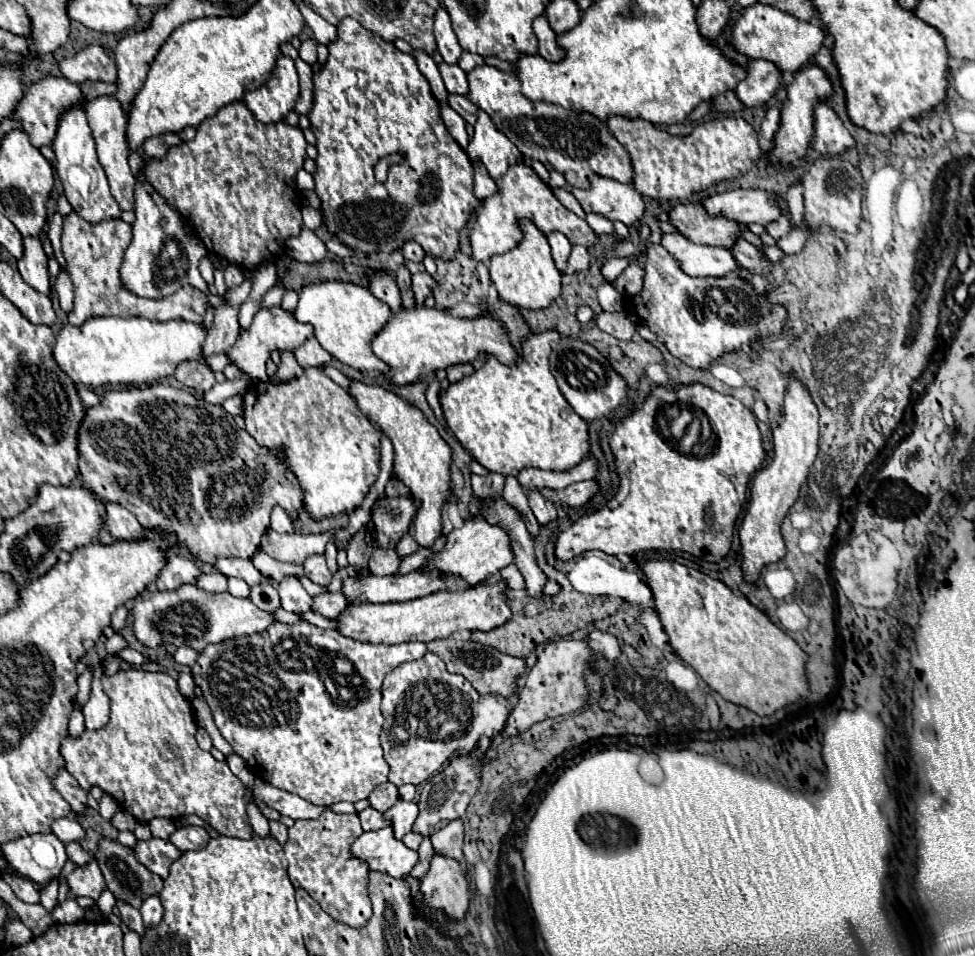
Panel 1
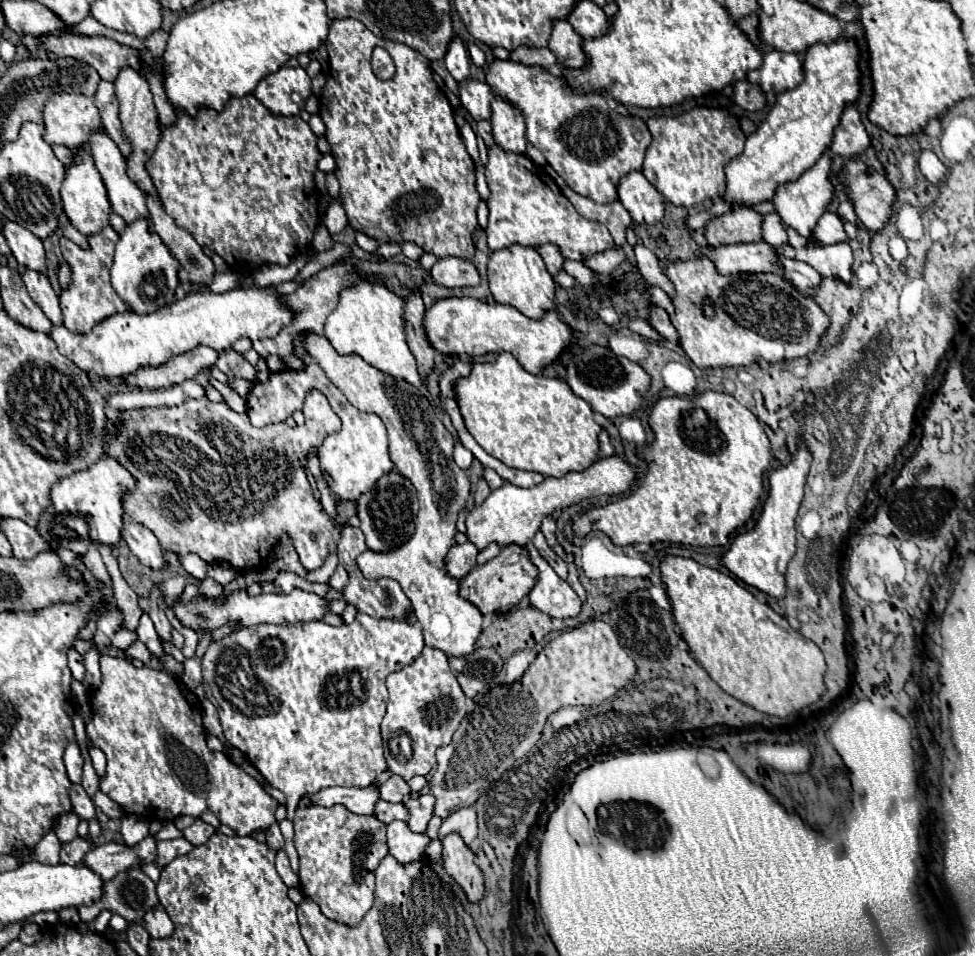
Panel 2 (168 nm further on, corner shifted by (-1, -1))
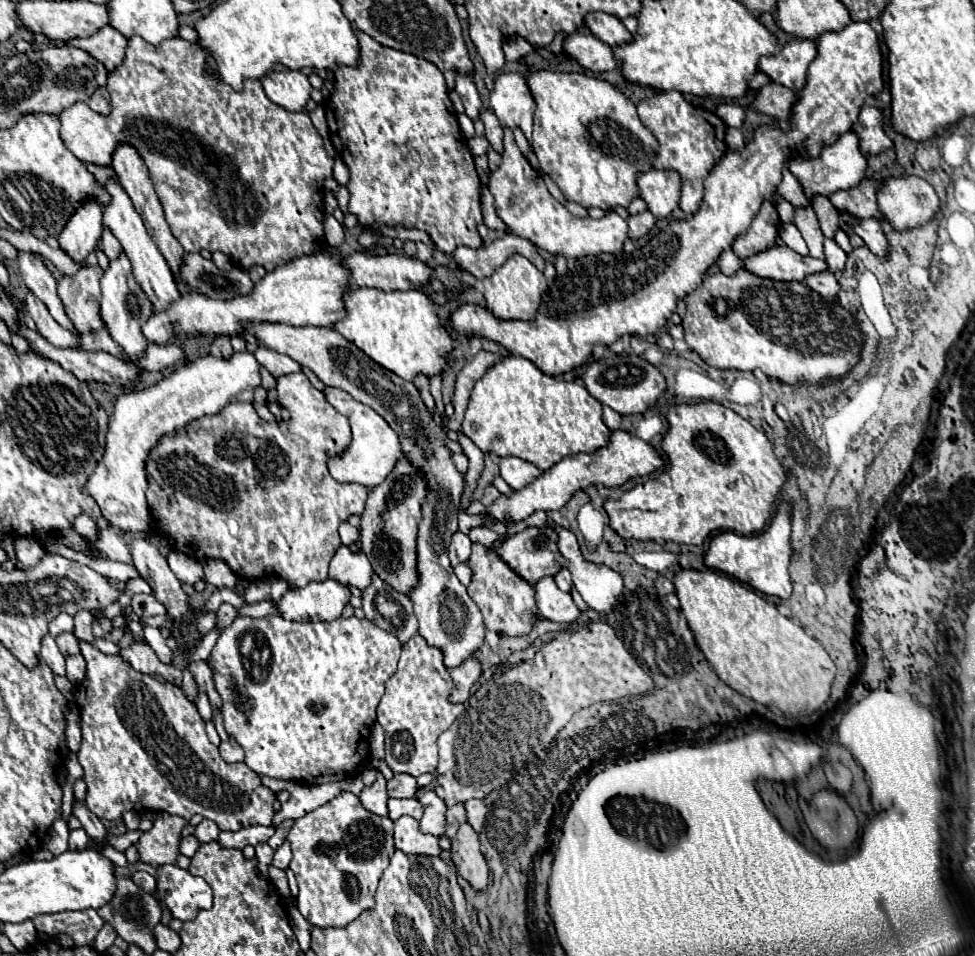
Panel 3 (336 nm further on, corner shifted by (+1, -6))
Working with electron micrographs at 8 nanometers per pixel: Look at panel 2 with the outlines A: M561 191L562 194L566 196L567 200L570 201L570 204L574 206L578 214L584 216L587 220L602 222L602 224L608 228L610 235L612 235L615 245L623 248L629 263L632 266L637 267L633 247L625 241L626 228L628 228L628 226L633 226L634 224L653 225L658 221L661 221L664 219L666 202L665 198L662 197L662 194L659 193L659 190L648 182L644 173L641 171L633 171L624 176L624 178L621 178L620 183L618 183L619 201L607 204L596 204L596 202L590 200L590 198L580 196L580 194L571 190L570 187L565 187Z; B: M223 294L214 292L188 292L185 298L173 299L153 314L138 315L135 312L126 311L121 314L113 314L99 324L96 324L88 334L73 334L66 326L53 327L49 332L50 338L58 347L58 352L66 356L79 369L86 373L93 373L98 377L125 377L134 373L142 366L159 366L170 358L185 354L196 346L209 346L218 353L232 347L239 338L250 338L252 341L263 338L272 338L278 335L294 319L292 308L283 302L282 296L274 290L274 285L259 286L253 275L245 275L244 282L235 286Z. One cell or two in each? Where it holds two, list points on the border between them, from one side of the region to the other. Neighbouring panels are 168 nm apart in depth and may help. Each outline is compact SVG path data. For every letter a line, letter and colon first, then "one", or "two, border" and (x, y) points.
A: two, border (620, 201), (628, 212), (634, 223)
B: one

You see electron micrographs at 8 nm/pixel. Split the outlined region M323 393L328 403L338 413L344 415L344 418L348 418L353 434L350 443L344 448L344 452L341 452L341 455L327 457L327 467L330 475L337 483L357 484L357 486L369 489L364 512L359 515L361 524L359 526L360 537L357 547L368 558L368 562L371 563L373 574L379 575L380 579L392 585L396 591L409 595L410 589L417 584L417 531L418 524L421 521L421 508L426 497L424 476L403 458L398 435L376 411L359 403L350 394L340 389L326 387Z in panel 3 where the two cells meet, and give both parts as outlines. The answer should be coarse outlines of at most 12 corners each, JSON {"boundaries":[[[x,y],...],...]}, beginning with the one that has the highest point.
{"boundaries":[[[330,387],[323,393],[353,434],[327,457],[337,483],[369,490],[403,458],[376,411]],[[400,458],[369,490],[358,549],[400,593],[417,584],[426,483]]]}

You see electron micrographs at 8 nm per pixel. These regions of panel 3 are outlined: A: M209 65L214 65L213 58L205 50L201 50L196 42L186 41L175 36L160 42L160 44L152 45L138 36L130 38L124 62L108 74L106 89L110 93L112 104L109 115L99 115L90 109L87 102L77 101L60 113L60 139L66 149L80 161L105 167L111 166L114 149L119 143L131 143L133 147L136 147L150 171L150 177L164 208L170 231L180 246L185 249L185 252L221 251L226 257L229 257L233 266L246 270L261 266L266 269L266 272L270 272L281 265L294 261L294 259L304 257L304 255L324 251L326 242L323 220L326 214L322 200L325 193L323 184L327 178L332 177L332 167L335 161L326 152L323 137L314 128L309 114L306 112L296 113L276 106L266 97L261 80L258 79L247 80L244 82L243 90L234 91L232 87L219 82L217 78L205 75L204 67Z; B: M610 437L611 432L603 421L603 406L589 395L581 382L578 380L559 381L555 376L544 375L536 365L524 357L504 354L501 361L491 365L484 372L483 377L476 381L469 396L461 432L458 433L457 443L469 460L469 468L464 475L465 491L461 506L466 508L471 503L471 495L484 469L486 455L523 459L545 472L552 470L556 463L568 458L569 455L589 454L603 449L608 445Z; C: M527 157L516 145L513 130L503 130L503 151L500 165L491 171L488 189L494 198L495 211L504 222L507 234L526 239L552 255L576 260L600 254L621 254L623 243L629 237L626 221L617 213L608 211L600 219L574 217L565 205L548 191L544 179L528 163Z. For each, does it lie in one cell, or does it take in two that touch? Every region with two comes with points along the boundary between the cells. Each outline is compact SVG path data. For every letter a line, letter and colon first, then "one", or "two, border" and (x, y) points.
A: one
B: two, border (461, 432), (474, 443), (486, 454)
C: one

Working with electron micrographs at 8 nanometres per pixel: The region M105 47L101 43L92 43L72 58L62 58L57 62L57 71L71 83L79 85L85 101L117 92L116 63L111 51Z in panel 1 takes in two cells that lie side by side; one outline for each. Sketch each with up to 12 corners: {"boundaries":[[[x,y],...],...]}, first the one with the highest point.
{"boundaries":[[[101,43],[72,58],[57,71],[77,85],[116,82],[116,63]],[[83,81],[79,88],[84,100],[114,95],[116,82]]]}

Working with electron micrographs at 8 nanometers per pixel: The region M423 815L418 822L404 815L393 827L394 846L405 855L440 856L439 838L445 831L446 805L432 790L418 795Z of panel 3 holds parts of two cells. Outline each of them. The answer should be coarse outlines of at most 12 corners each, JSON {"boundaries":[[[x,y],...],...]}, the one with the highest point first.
{"boundaries":[[[432,790],[418,795],[420,832],[441,838],[446,805]],[[404,815],[393,827],[405,855],[440,856],[439,837]]]}

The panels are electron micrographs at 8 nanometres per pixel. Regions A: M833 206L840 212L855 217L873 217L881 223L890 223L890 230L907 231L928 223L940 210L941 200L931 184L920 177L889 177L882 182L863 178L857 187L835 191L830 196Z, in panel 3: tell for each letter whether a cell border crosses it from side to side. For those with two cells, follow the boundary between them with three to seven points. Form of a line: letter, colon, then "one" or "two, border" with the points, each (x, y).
A: two, border (882, 182), (875, 193), (875, 198), (876, 208), (882, 215), (884, 222)

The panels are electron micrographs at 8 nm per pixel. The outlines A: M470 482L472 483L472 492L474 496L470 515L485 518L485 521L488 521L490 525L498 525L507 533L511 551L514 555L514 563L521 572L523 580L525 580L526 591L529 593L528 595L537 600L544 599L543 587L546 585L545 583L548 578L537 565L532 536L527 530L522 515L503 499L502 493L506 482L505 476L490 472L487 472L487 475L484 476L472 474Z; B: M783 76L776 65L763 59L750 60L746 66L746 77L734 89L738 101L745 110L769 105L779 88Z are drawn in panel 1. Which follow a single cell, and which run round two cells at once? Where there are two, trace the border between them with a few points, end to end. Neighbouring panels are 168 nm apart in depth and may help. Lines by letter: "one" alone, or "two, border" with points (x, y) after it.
A: two, border (501, 496), (487, 497), (474, 497)
B: one

